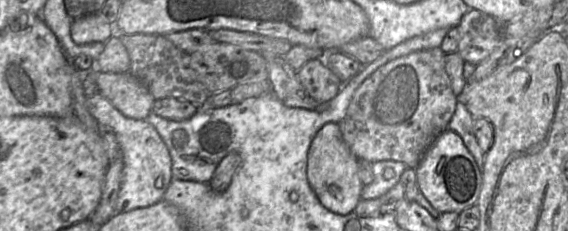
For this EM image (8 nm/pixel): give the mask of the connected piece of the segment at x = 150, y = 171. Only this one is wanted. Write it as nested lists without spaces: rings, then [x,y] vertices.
[[[99,92],[87,97],[86,106],[100,126],[115,134],[121,150],[124,166],[114,212],[127,212],[161,201],[173,177],[171,156],[155,128],[145,119],[124,116]]]

